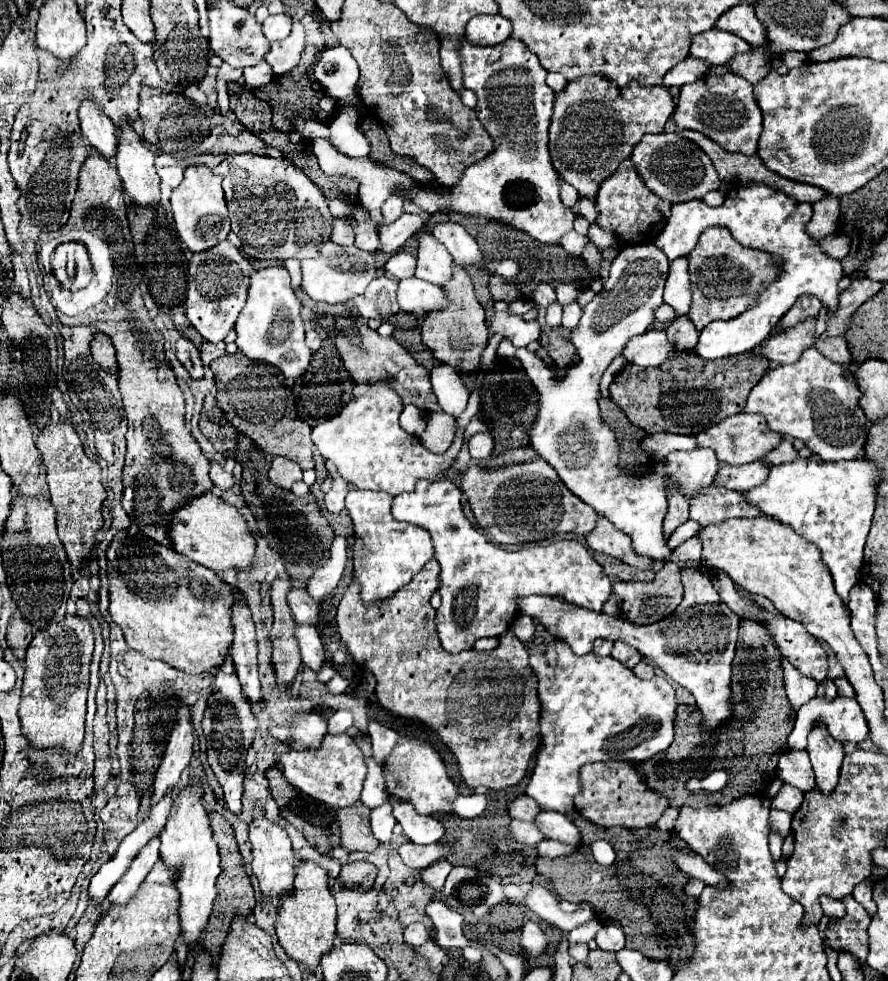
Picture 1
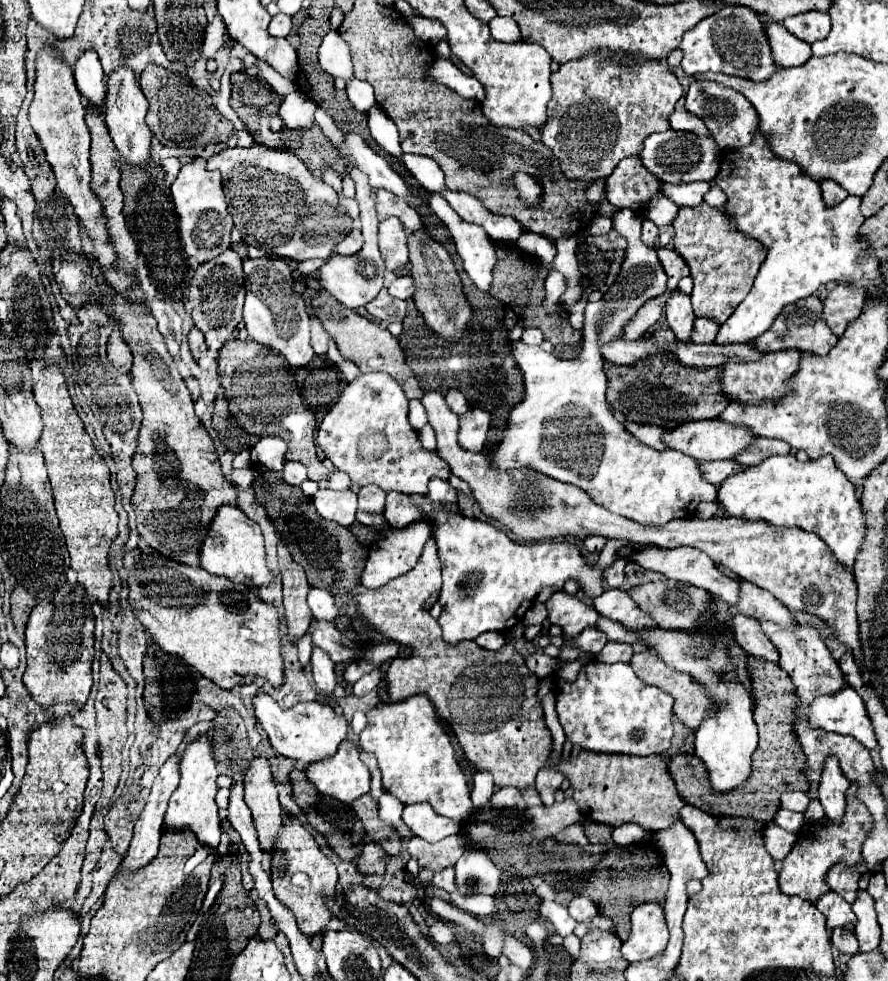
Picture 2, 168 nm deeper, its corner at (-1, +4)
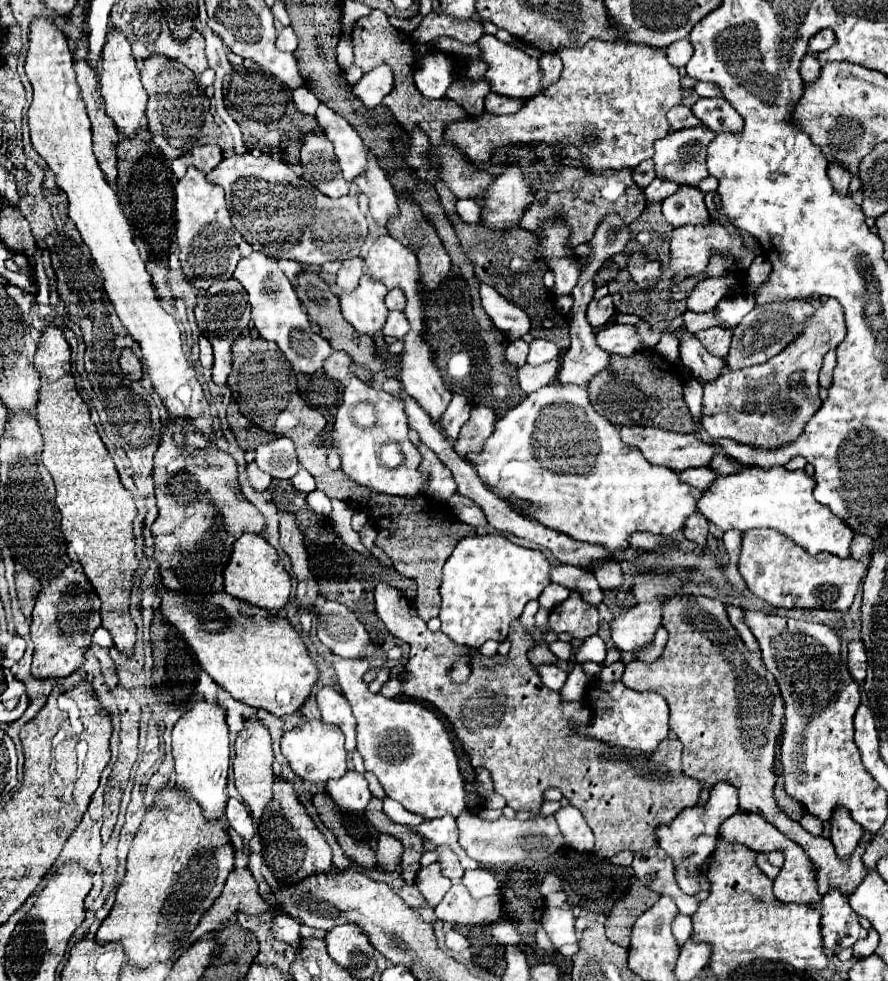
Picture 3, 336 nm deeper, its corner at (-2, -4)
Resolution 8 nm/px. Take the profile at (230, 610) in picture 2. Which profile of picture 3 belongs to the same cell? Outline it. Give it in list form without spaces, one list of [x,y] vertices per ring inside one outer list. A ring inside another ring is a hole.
[[[175,591],[163,593],[161,611],[191,645],[213,681],[249,707],[273,715],[297,713],[319,681],[319,667],[309,657],[299,631],[279,615],[241,603],[227,593],[193,599],[193,595],[177,595]]]

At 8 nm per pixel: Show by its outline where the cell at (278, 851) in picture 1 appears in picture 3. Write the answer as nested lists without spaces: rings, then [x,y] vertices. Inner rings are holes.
[[[245,717],[245,727],[237,733],[235,739],[235,761],[233,761],[233,771],[235,771],[235,787],[241,793],[245,805],[251,807],[253,817],[259,821],[259,817],[265,813],[265,807],[271,799],[271,787],[273,787],[273,749],[271,749],[271,737],[269,729],[255,717]]]

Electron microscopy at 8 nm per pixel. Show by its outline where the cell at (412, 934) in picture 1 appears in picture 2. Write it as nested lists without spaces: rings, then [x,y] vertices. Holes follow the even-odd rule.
[[[436,921],[434,925],[428,927],[428,939],[432,939],[436,945],[446,945],[446,943],[454,941],[454,935],[452,935],[452,929],[448,923]]]

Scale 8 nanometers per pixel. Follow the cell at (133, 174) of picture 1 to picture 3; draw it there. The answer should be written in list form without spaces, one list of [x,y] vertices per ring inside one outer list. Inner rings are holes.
[[[115,27],[109,29],[107,41],[101,51],[101,93],[103,93],[105,105],[107,105],[107,113],[115,121],[115,125],[123,137],[133,137],[133,133],[137,133],[139,127],[147,125],[147,117],[145,117],[147,93],[139,79],[139,69],[137,69],[133,53],[131,53],[131,43]]]

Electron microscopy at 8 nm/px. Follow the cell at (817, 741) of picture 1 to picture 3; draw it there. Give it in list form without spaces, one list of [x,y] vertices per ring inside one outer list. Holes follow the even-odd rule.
[[[837,811],[837,815],[833,815],[831,843],[841,859],[849,861],[849,857],[855,853],[861,837],[863,837],[863,827],[859,823],[853,823],[853,819],[849,819],[849,815],[845,815],[845,811]]]

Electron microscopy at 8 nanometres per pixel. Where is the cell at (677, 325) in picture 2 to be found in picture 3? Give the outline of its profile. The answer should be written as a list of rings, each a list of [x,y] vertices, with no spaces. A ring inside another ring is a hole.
[[[685,333],[679,343],[681,343],[683,367],[689,369],[693,379],[697,379],[701,385],[715,381],[723,373],[725,359],[711,355],[693,333]]]

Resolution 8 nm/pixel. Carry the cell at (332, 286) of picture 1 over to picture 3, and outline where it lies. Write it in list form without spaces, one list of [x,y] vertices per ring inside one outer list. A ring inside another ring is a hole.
[[[363,275],[359,287],[349,295],[339,295],[343,317],[363,335],[375,335],[383,329],[389,309],[383,303],[387,287],[383,283],[371,281]]]

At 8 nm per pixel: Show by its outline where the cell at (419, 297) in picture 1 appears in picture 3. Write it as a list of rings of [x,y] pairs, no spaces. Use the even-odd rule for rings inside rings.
[[[391,289],[391,291],[385,295],[385,305],[387,305],[387,309],[391,309],[391,311],[403,311],[403,307],[405,307],[405,295],[403,295],[403,291]]]

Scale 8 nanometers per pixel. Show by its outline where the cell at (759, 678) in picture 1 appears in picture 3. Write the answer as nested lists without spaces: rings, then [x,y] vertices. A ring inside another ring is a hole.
[[[777,747],[777,759],[775,759],[775,773],[777,773],[777,787],[775,787],[775,799],[777,799],[777,803],[779,803],[779,807],[791,817],[791,819],[795,819],[795,821],[799,821],[801,819],[801,815],[805,813],[805,809],[801,807],[801,803],[797,803],[795,799],[787,799],[787,795],[785,795],[785,789],[781,787],[781,763],[779,763],[779,753],[781,753],[781,749]]]

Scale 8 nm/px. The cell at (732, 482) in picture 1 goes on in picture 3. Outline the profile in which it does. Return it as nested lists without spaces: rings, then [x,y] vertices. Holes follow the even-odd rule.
[[[701,467],[701,469],[685,469],[679,473],[679,479],[683,483],[693,485],[699,491],[705,491],[705,487],[709,487],[709,483],[713,483],[717,477],[715,471],[709,471],[709,467]]]

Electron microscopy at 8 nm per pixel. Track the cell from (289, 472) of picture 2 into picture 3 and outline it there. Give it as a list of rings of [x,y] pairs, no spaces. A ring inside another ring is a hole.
[[[299,469],[299,473],[297,473],[291,481],[293,481],[293,485],[295,485],[299,491],[303,491],[303,493],[315,491],[315,479],[313,479],[313,475],[311,475],[307,469]]]

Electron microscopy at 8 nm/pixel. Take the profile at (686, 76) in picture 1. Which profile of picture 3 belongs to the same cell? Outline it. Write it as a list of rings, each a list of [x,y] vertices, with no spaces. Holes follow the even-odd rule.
[[[679,39],[667,47],[667,59],[675,67],[685,67],[693,57],[693,45],[689,39]]]

